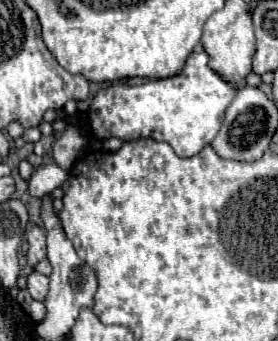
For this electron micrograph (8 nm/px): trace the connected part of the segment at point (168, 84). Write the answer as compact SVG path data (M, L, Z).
M192 52L184 70L168 80L148 80L138 86L114 84L100 90L90 106L88 118L96 138L108 140L112 136L120 140L154 138L168 142L182 158L198 154L218 134L224 110L234 100L238 88L226 82L218 72L208 66L208 54Z

